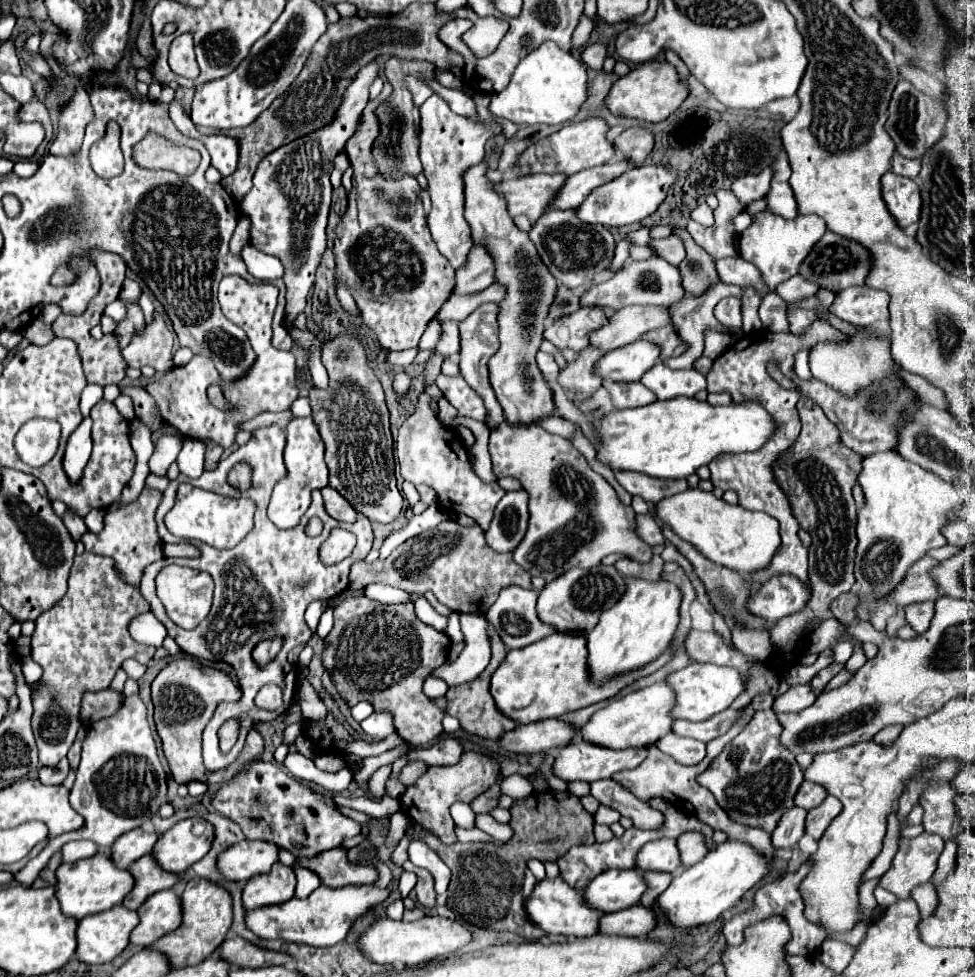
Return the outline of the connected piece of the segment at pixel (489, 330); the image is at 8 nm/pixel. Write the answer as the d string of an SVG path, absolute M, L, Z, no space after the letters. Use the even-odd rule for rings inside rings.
M482 304L478 306L466 320L462 320L459 323L460 331L460 352L459 352L459 369L462 378L466 380L466 384L484 400L484 406L486 406L486 424L502 424L504 420L504 414L502 414L502 408L496 400L496 394L488 382L488 360L498 352L500 348L500 340L498 340L498 304Z

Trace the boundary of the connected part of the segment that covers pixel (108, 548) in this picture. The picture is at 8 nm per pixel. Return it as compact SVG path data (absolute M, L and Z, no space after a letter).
M146 488L140 492L140 496L130 504L110 504L104 514L104 530L100 534L86 532L80 540L84 542L86 550L98 556L110 556L118 564L118 572L122 572L124 580L130 580L130 584L140 584L142 572L148 564L162 560L162 540L156 530L156 508L162 502L162 492Z

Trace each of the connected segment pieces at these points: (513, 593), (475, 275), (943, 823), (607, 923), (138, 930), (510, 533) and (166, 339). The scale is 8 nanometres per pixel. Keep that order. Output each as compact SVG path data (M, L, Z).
M506 586L506 588L500 590L498 600L488 608L486 620L500 634L506 648L510 648L510 650L524 648L524 646L528 646L532 642L538 642L538 640L546 638L548 634L554 634L554 628L542 624L538 620L536 612L534 612L536 598L538 598L538 592L534 592L534 590L526 590L526 588L520 588L520 586Z
M474 244L466 264L456 270L454 294L468 296L488 288L494 282L494 258L484 244Z
M934 782L920 798L924 808L924 830L942 836L944 842L952 836L952 826L958 820L954 814L954 794L950 782Z
M636 904L622 912L604 914L600 932L618 934L618 936L646 936L656 928L656 924L658 924L656 910Z
M174 890L158 892L138 910L140 924L134 928L130 942L134 946L152 946L164 934L182 924L182 902Z
M510 490L498 502L490 528L484 532L486 542L496 552L510 552L522 540L528 524L526 490Z
M156 314L154 322L150 326L144 326L144 330L134 336L134 340L122 350L122 354L132 368L152 366L156 372L164 374L174 368L172 342L172 332L168 330L164 318Z

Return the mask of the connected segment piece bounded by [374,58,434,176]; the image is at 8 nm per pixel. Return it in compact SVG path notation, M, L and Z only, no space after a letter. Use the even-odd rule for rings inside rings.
M390 58L384 66L384 74L388 76L394 92L386 104L378 108L378 118L382 120L382 134L374 144L374 160L384 176L402 176L412 174L418 176L422 172L422 162L418 158L418 108L412 104L412 94L402 84L404 74L414 74L416 78L434 78L434 72L416 66L404 66L400 58Z

